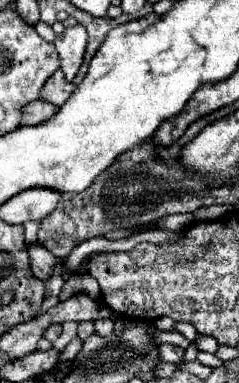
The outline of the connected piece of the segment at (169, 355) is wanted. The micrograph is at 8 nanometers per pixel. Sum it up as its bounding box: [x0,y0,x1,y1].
[159,344,185,364]

